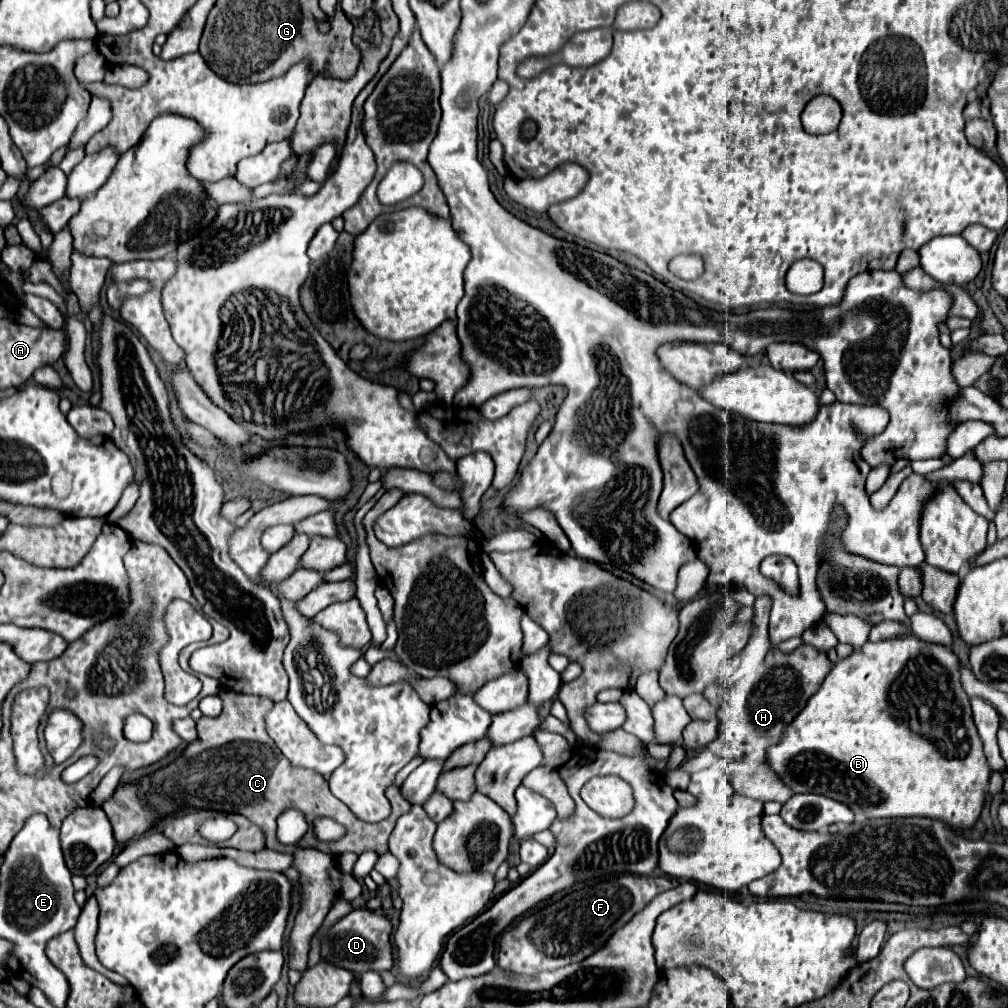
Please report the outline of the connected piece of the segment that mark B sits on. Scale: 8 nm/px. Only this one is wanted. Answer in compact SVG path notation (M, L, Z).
M902 634L896 638L888 638L882 642L866 642L862 648L854 650L848 658L840 660L834 664L832 672L826 676L822 682L820 690L808 700L806 708L802 714L796 716L788 732L784 732L782 740L768 748L768 764L776 770L776 774L786 782L788 788L792 788L794 794L824 794L828 798L834 798L842 804L846 804L856 818L932 818L944 822L950 830L962 832L962 830L972 830L974 824L980 818L982 806L984 806L984 792L990 780L990 766L986 762L984 750L982 750L982 740L978 736L978 730L972 720L972 710L970 710L970 698L962 688L960 682L960 660L958 656L944 644L932 644L924 642L914 634Z

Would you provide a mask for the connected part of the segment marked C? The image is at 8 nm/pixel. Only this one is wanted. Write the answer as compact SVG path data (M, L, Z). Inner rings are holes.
M220 690L220 698L224 702L222 714L216 718L202 716L196 722L198 738L192 744L188 744L184 752L178 758L174 758L174 762L144 774L136 782L118 784L114 794L108 800L104 800L102 808L114 828L116 842L128 842L136 836L142 836L146 830L156 826L156 822L172 818L180 810L196 808L196 810L218 810L228 814L242 814L264 832L266 848L292 854L296 846L284 846L276 838L276 818L284 810L294 808L306 816L306 822L310 826L310 830L300 840L302 848L318 848L326 854L334 852L334 856L338 856L340 852L362 854L370 850L382 856L388 852L388 836L392 834L396 820L412 808L400 796L398 788L388 788L386 792L386 798L392 804L392 814L386 820L378 824L368 824L356 818L328 790L328 782L322 778L322 774L308 768L294 768L276 748L272 738L266 734L266 722L264 722L266 714L274 706L270 698L244 696L232 690ZM150 782L152 782L152 792L142 802L138 796L140 784L150 786ZM314 816L334 818L336 822L348 828L348 834L336 842L320 842L312 834Z

